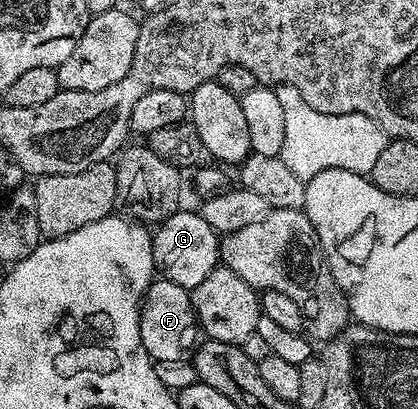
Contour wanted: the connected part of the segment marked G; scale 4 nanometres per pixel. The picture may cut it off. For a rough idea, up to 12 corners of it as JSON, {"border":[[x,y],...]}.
{"border":[[198,211],[152,233],[156,273],[191,291],[221,264],[221,234]]}

